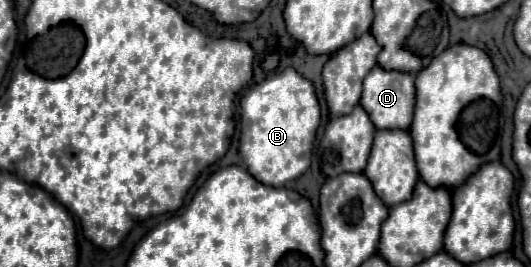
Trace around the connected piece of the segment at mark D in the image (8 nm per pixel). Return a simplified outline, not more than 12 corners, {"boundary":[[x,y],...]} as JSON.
{"boundary":[[380,69],[364,79],[360,105],[376,129],[408,129],[414,75]]}

